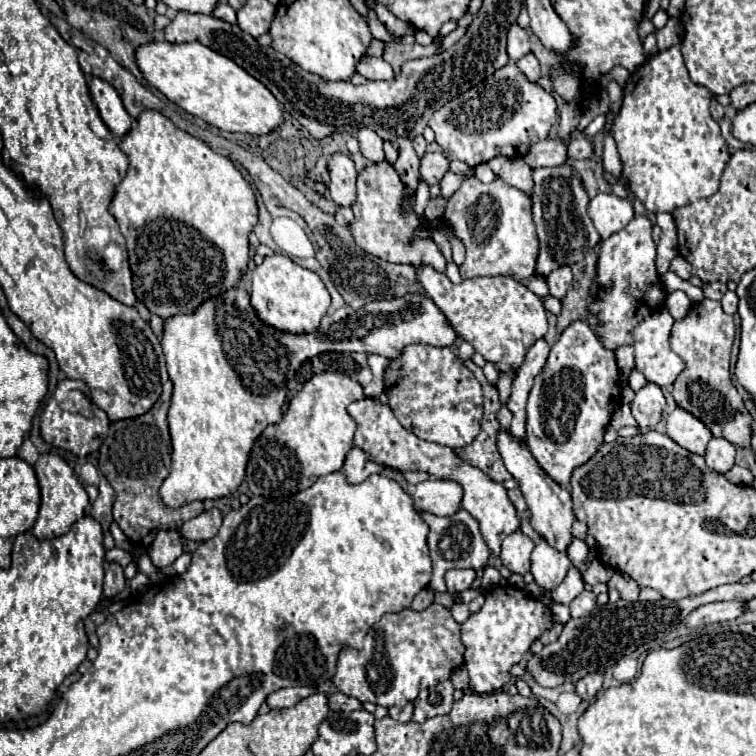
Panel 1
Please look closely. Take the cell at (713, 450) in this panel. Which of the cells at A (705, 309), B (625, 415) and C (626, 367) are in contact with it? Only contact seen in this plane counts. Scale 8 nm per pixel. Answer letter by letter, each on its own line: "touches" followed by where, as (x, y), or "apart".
A: touches (725, 439)
B: apart
C: apart

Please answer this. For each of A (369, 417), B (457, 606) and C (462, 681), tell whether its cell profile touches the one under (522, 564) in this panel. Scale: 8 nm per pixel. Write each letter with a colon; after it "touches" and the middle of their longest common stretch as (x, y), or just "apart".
A: touches (505, 537)
B: apart
C: apart

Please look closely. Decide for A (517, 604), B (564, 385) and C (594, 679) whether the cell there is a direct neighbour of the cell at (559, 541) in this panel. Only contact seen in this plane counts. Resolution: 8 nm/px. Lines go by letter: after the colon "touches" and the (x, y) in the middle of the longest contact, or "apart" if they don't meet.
A: apart
B: touches (542, 467)
C: apart

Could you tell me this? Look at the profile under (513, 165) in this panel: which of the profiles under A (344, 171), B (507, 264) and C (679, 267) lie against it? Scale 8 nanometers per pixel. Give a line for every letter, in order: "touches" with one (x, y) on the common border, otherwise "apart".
A: apart
B: touches (513, 185)
C: apart

